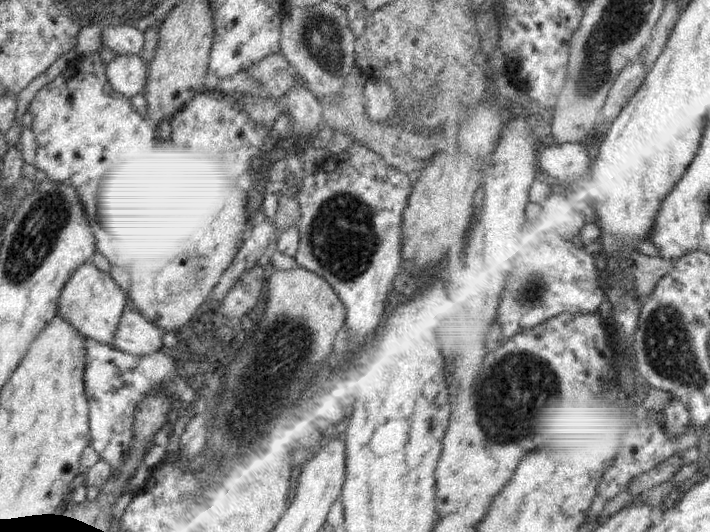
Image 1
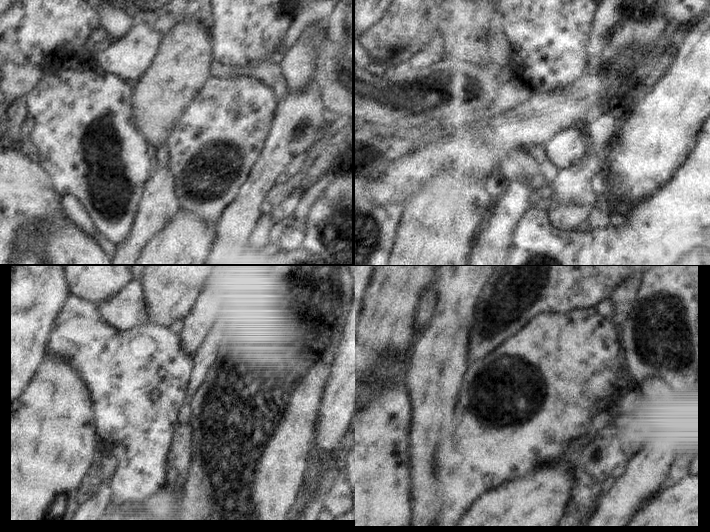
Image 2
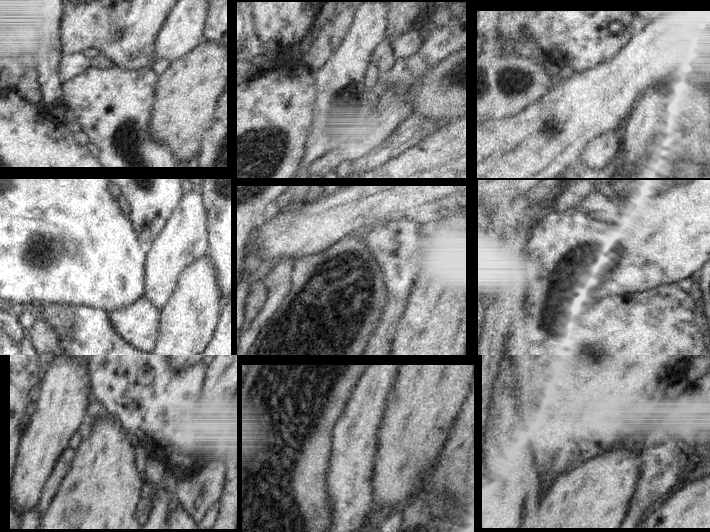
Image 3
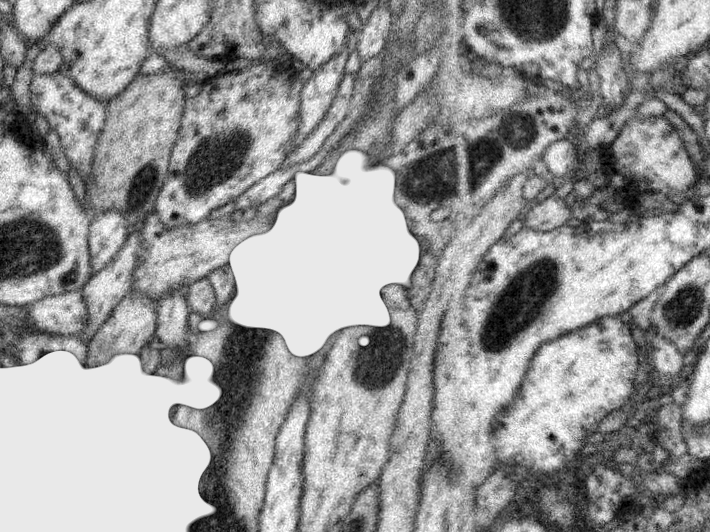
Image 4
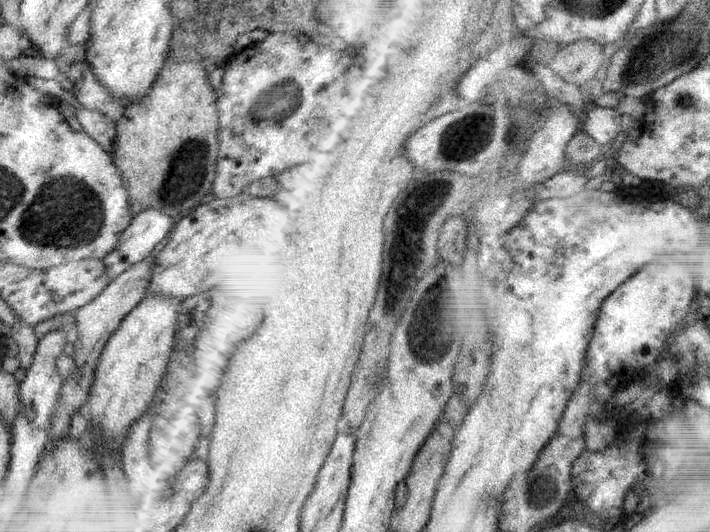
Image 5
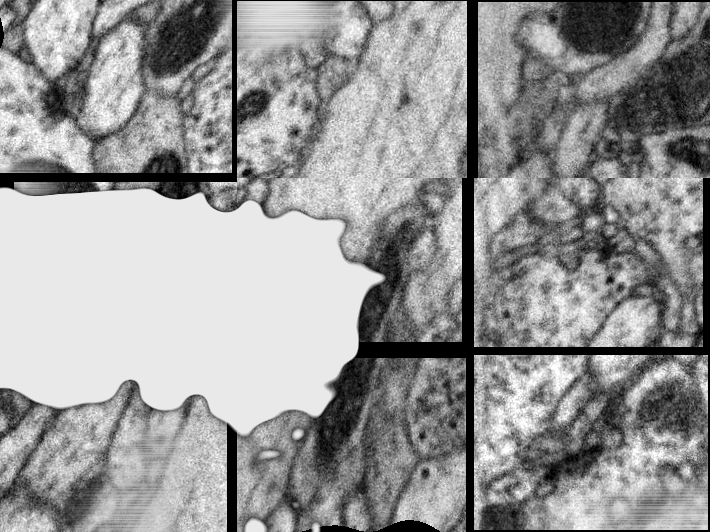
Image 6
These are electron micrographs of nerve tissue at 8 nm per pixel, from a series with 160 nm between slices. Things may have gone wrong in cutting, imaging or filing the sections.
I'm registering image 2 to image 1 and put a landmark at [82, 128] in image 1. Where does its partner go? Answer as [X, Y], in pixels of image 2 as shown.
[83, 120]

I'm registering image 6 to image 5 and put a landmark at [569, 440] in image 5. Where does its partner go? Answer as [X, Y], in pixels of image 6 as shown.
[528, 474]

